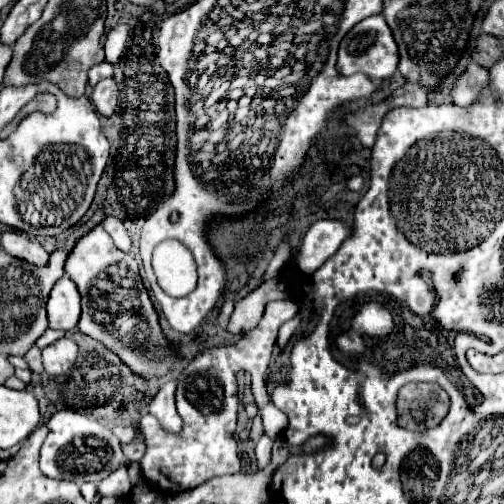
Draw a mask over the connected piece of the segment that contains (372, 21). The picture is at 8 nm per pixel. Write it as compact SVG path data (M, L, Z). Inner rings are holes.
M371 15L363 21L359 21L341 41L339 45L339 57L337 57L337 71L341 75L355 75L365 73L367 77L381 81L389 79L399 65L399 53L397 43L389 31L389 25L385 23L383 15Z

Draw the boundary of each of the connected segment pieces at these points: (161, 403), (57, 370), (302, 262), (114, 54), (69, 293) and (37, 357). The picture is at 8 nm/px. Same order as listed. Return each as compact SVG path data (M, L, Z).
M167 381L159 393L149 403L149 413L159 419L167 433L179 433L183 429L183 419L175 409L175 381Z
M67 337L43 349L43 367L49 375L63 375L73 367L75 359L77 359L77 345Z
M325 219L313 223L293 259L298 271L303 276L317 271L333 253L337 252L339 245L349 237L349 231L351 227L347 227L343 221Z
M117 25L107 33L107 37L105 37L105 59L109 63L117 63L117 59L121 57L127 35L129 35L129 31L125 25Z
M63 275L51 289L51 295L47 301L49 327L61 329L61 331L71 331L79 323L79 315L81 315L79 289L67 275Z
M33 347L23 359L29 363L31 371L35 371L35 373L43 373L43 367L41 367L41 351L39 351L37 347Z

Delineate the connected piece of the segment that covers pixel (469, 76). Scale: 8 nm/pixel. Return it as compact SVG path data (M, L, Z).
M469 63L469 67L463 71L463 75L459 75L455 79L451 97L457 105L467 107L469 103L475 101L477 93L481 91L481 87L485 87L485 83L487 83L487 69L477 63Z

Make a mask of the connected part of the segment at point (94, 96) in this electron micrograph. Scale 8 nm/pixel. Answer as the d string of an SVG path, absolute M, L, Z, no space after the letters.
M103 79L99 81L95 87L93 87L93 93L91 93L91 101L95 105L95 109L109 117L115 107L117 107L117 97L119 97L119 89L117 89L117 83L113 79Z

